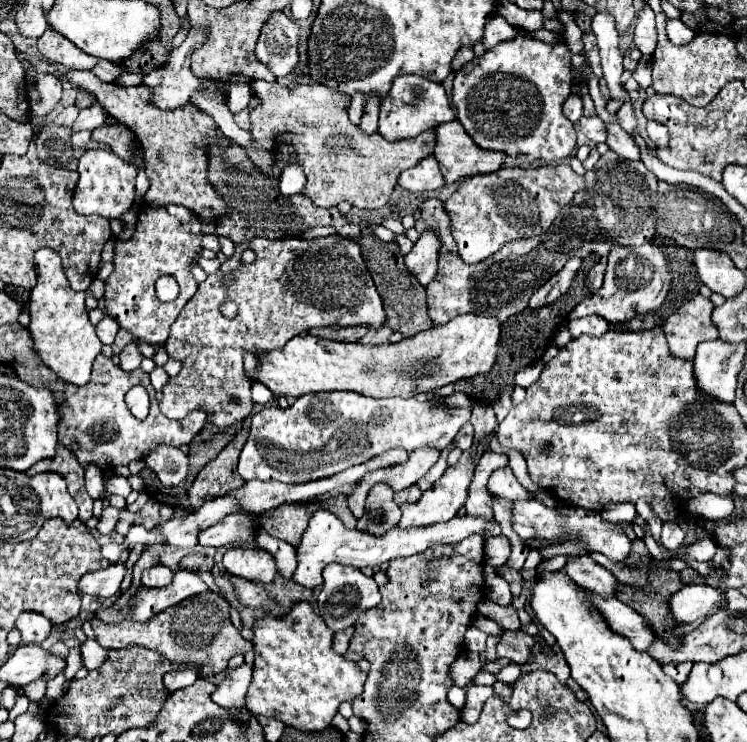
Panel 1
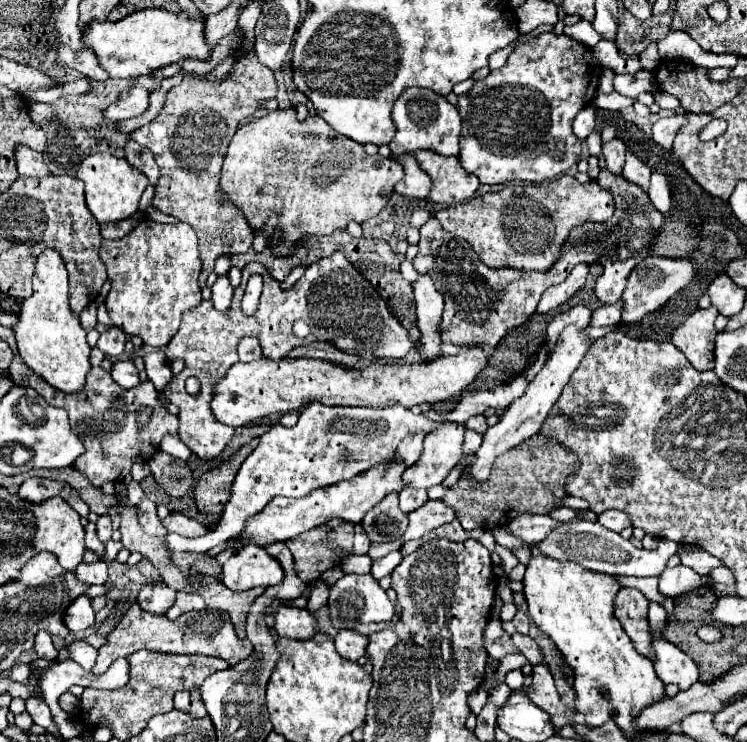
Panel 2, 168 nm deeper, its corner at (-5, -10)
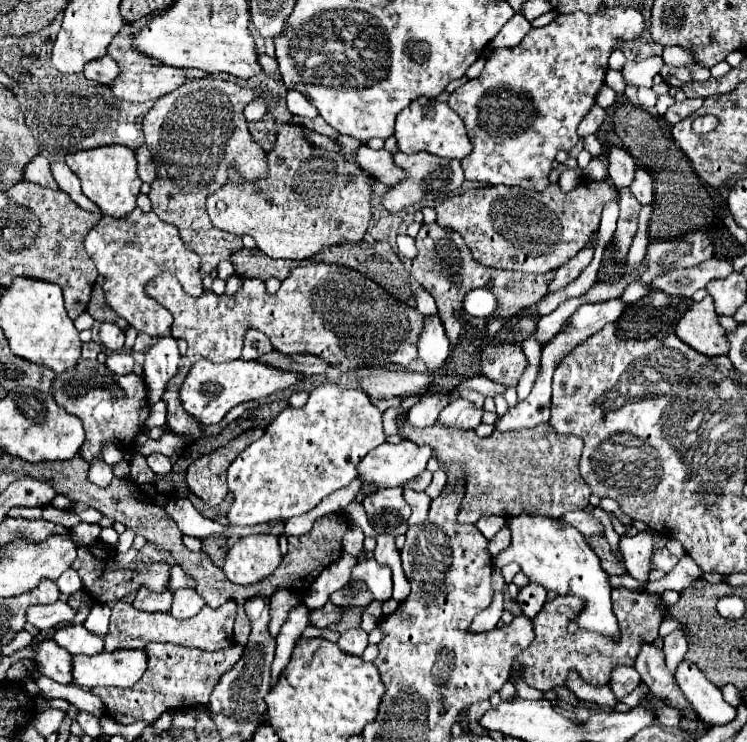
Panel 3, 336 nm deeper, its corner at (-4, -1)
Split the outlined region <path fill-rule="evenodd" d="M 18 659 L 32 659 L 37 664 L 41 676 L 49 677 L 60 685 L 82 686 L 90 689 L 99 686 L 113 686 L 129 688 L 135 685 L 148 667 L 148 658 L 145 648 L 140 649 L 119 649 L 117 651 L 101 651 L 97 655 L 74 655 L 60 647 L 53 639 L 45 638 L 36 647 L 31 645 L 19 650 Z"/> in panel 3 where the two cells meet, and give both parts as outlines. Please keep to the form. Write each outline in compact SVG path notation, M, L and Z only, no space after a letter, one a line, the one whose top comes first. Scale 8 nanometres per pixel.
M45 638L36 647L30 645L19 650L17 655L20 660L34 660L41 676L49 677L60 685L75 684L72 677L72 655L53 639Z
M145 648L72 656L72 677L77 686L86 689L99 686L129 688L143 677L147 667Z

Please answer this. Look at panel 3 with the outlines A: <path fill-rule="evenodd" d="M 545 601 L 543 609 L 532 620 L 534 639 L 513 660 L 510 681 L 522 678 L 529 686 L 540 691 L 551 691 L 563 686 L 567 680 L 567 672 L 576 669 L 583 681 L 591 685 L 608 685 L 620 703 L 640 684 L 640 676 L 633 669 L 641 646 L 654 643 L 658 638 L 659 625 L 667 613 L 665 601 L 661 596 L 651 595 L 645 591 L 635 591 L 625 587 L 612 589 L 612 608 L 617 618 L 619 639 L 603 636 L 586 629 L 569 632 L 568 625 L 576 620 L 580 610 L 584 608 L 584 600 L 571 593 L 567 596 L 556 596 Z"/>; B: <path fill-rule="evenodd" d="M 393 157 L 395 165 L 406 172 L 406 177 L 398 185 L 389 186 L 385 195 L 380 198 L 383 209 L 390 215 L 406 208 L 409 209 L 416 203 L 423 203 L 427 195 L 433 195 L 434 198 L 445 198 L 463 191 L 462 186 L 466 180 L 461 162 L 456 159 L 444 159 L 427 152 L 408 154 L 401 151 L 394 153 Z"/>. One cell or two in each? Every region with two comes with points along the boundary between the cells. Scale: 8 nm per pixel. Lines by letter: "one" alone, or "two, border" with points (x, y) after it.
A: two, border (633, 666), (617, 666), (611, 672), (608, 684)
B: one

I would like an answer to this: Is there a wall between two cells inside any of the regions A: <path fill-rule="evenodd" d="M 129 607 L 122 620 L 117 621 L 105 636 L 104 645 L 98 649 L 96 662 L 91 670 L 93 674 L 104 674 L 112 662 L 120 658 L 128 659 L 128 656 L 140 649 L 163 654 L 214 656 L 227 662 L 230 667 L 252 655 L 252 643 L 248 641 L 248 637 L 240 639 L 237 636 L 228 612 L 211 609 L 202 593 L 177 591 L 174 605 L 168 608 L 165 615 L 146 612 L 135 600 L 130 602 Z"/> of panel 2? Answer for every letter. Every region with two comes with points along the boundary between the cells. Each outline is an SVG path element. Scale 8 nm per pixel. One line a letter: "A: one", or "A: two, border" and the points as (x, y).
A: two, border (208, 606), (203, 610), (191, 610), (181, 613), (174, 619), (170, 619), (165, 614)

